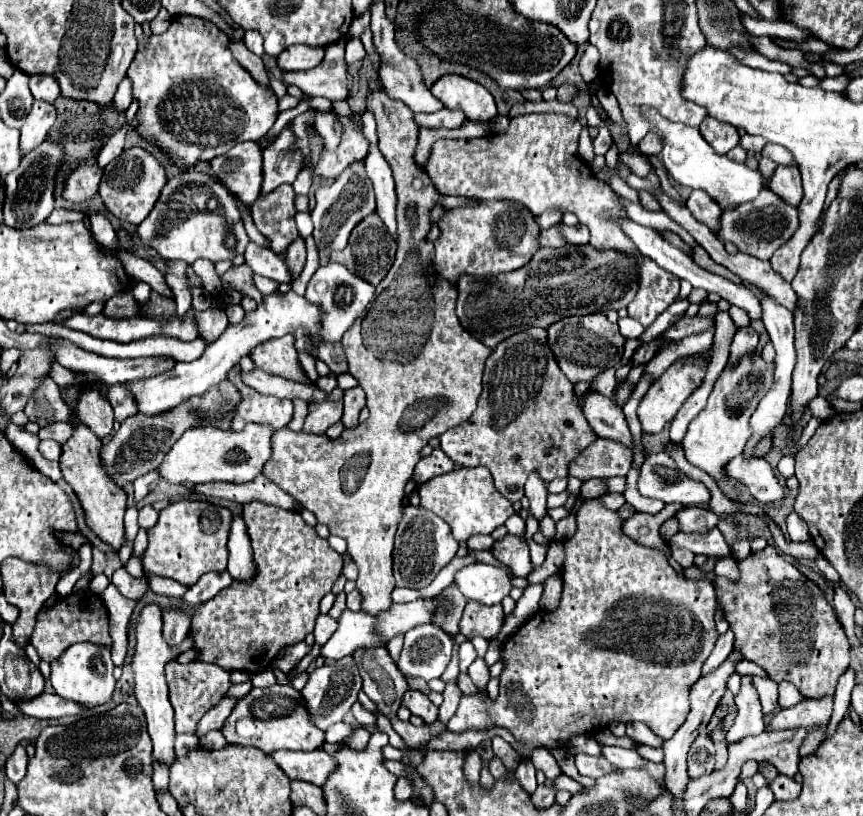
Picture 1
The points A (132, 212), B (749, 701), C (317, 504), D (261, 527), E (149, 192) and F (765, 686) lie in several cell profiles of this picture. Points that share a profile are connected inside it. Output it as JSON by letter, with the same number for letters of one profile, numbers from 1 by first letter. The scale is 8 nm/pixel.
{"A":1,"B":2,"C":3,"D":4,"E":1,"F":5}

